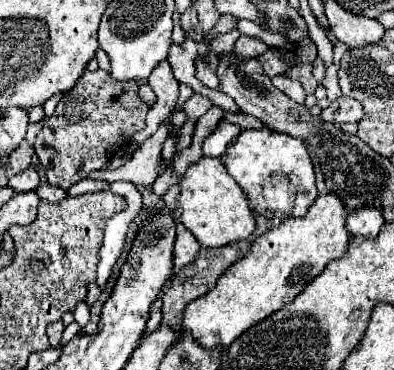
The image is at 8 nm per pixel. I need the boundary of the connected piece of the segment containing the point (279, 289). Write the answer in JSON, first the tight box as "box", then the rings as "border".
{"box":[184,193,348,349],"border":[[[332,193],[320,195],[304,217],[284,219],[272,231],[256,237],[246,255],[220,275],[216,287],[186,307],[184,331],[190,331],[206,349],[216,345],[228,349],[246,329],[288,305],[332,259],[342,257],[348,241],[346,205]]]}

